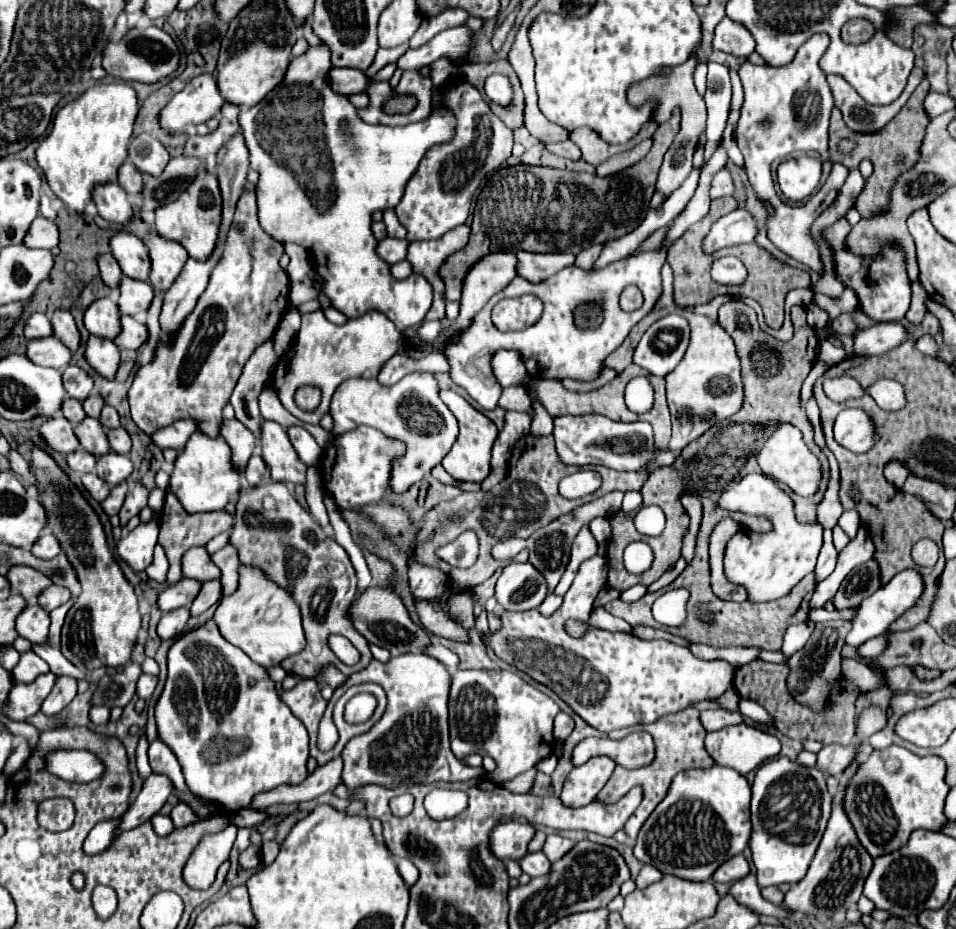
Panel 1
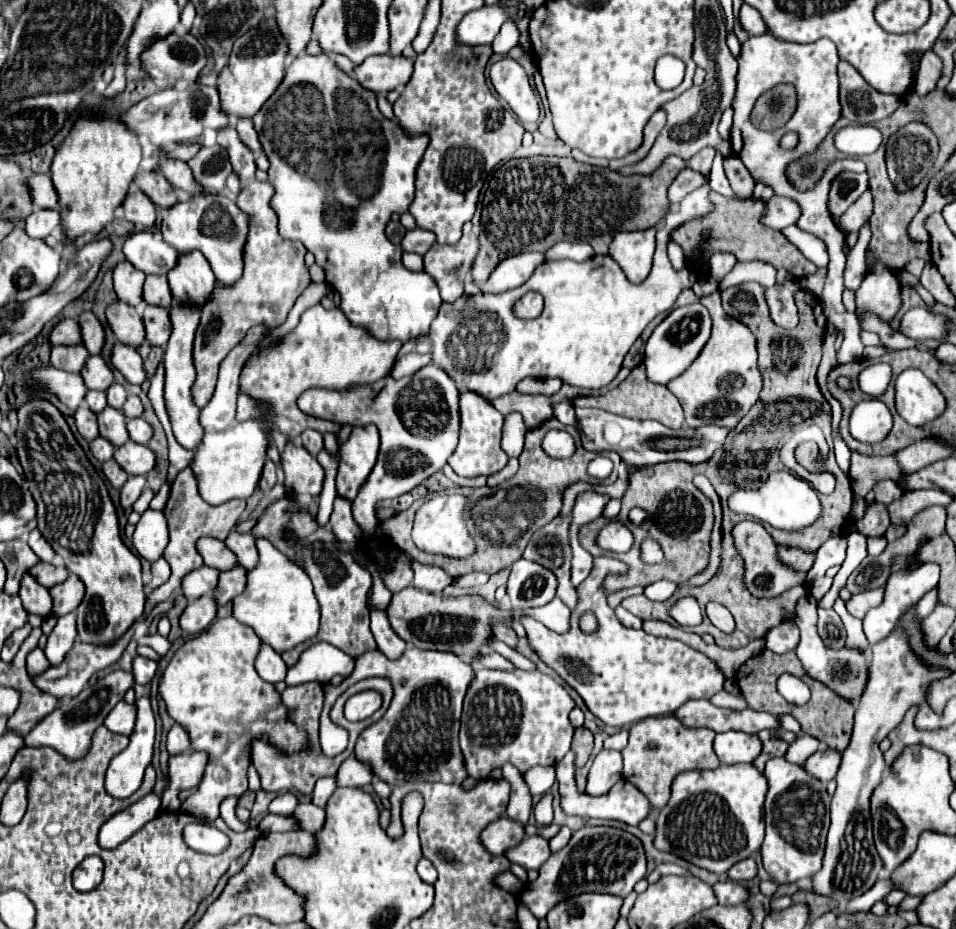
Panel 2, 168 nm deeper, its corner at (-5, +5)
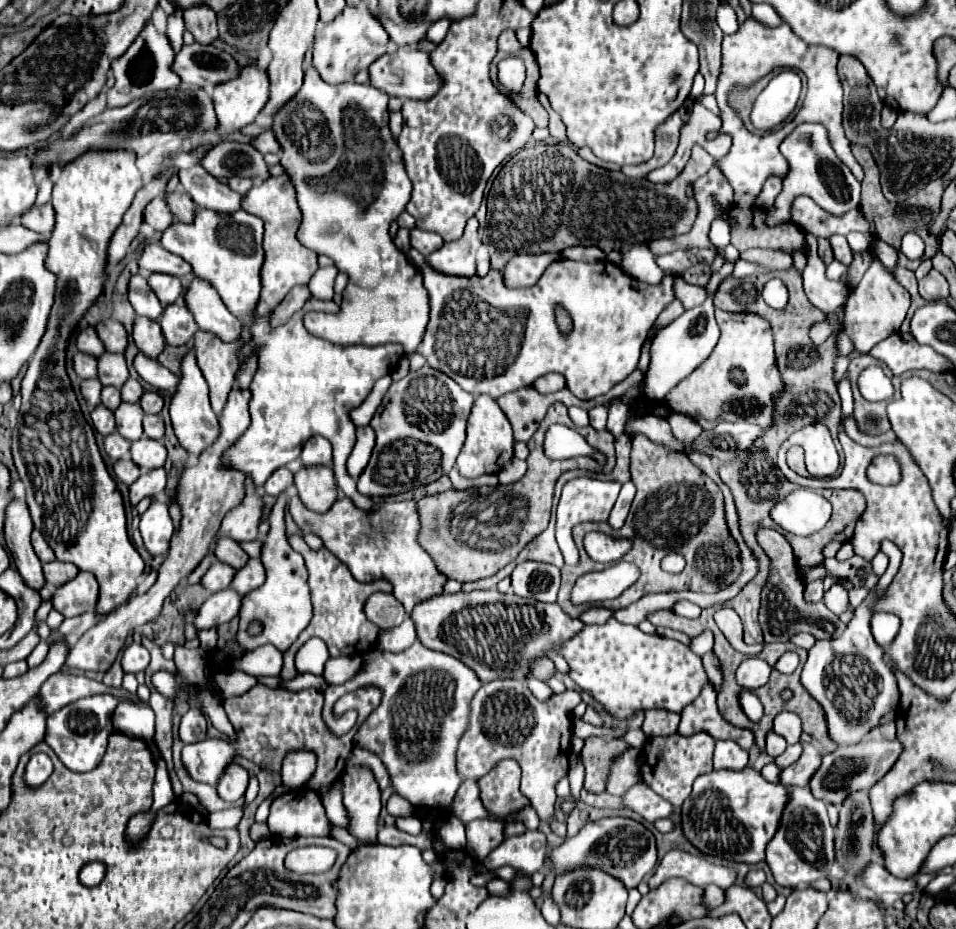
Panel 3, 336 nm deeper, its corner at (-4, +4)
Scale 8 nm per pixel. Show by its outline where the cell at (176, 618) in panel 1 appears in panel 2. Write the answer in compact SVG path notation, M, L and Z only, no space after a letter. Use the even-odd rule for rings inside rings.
M211 594L191 600L179 618L179 626L181 626L183 634L193 636L197 632L203 632L213 622L215 612L217 612L217 604Z

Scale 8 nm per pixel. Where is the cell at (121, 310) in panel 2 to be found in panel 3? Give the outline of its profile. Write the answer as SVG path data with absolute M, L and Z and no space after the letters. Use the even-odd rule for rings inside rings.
M136 317L134 321L134 333L132 333L138 349L156 359L164 347L166 347L166 341L164 341L164 335L162 335L162 329L160 329L160 323L158 321L152 321L152 319L142 319L142 317Z

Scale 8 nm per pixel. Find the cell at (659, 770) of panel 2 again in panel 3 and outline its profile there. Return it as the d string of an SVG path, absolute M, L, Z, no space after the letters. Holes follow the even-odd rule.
M674 733L670 737L652 737L644 745L644 755L642 755L642 765L646 765L646 771L652 769L650 775L642 773L644 783L648 787L652 787L662 799L670 801L676 809L680 809L692 791L694 779L702 773L712 771L712 751L714 751L714 739L706 733L696 733L692 737L682 737L678 733ZM650 751L654 751L658 755L656 765L648 759Z

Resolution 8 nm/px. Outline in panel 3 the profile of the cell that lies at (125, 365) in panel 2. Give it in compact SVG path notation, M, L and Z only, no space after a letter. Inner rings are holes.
M142 353L136 355L136 361L134 361L134 367L138 371L138 375L150 383L152 387L160 389L160 391L170 391L174 393L176 391L176 385L178 385L178 375L174 375L170 369L166 369L162 363L158 363L156 359L150 359Z

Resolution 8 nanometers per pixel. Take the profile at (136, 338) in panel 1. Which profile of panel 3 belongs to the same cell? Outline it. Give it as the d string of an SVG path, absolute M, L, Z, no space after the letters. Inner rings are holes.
M182 301L168 305L158 323L168 345L188 345L198 329L198 325L194 323L194 315L190 315L188 307Z

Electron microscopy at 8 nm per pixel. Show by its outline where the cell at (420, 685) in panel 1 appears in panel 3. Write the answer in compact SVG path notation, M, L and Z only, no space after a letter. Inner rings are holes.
M420 641L402 653L374 649L366 655L354 679L324 689L322 717L332 733L338 736L346 733L346 715L334 718L332 714L336 701L348 692L369 685L382 689L382 701L360 725L354 737L356 745L382 759L392 787L414 807L438 809L450 805L462 783L456 773L456 745L468 727L470 701L480 687L474 671L446 653L426 649Z

